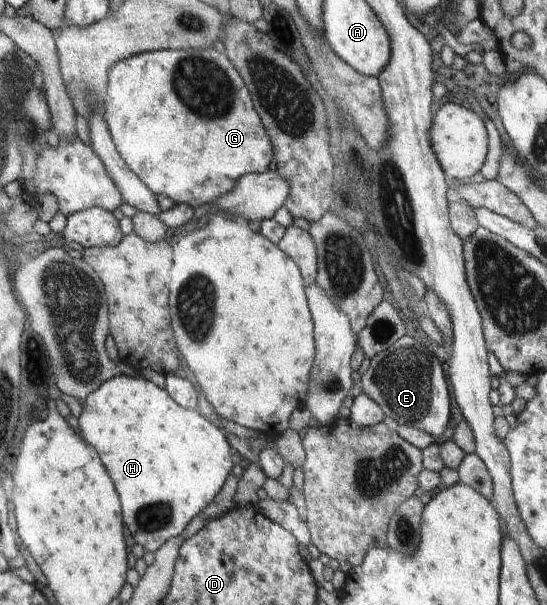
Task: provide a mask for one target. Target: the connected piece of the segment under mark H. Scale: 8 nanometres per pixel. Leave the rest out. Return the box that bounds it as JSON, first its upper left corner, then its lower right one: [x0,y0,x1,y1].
[75,375,234,553]

